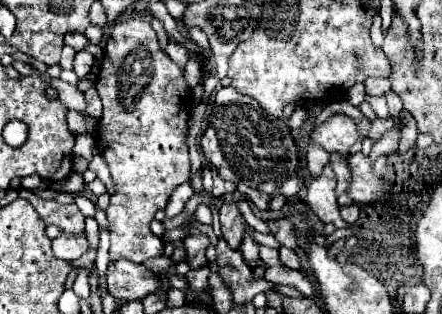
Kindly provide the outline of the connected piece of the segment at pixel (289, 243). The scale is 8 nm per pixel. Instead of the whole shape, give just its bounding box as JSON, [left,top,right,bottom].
[266,219,296,249]

